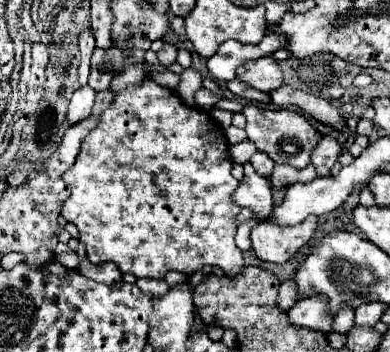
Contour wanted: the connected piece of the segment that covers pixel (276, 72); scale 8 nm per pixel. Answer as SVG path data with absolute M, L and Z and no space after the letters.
M272 55L246 61L236 69L236 77L262 93L272 93L284 83L284 73Z

